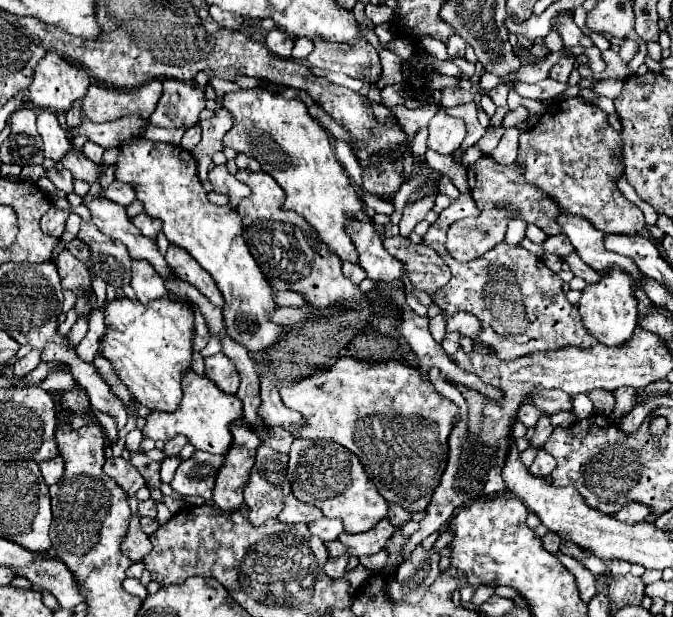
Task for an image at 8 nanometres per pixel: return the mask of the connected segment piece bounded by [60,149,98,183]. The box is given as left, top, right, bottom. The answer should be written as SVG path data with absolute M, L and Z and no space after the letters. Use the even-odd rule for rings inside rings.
M70 149L70 153L66 153L66 157L60 161L64 165L64 169L68 169L76 179L84 179L88 183L98 181L98 165L92 163L90 159L86 159L80 151Z

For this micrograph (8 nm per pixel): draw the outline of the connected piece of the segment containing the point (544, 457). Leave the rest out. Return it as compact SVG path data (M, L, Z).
M542 449L542 451L536 455L536 459L534 459L532 467L530 467L530 473L532 473L534 477L548 477L548 475L554 471L554 467L556 467L554 457Z

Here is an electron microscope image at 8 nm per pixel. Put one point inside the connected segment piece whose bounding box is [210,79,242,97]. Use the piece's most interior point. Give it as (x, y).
(222, 87)

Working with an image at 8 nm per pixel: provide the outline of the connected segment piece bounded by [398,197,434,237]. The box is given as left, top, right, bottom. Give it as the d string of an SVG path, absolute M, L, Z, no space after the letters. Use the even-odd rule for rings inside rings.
M424 197L424 199L420 199L412 205L406 205L406 209L402 213L402 219L398 223L400 235L408 237L414 231L416 223L420 223L426 217L426 213L432 209L432 205L434 205L434 197Z

